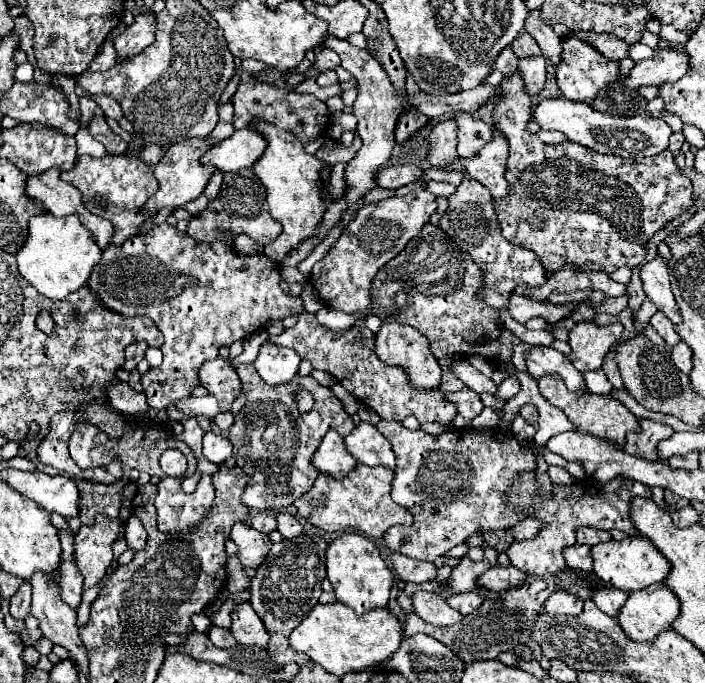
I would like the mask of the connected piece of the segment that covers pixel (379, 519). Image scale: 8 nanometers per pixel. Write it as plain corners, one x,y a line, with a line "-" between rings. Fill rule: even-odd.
358,463
354,471
348,473
344,479
332,479
330,475
320,473
312,489
294,501
294,507
312,525
324,531
332,533
360,531
366,537
380,539
392,525
412,525
412,515
408,515
408,511
404,511
404,507
394,503
390,497
392,479
394,479
392,469
382,465
368,467
362,463

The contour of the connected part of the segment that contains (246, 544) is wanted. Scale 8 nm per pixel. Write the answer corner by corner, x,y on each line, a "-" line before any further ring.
234,523
230,539
238,545
238,559
246,567
256,569
270,551
268,535
252,529
248,523

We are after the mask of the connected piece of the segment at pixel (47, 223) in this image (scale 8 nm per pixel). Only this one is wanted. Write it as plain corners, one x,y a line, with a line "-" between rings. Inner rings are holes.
50,213
32,217
28,221
28,239
22,251
16,253
18,271
48,299
66,299
72,291
88,285
92,269
102,259
102,249
96,245
92,233
78,221
80,219
76,215
58,219

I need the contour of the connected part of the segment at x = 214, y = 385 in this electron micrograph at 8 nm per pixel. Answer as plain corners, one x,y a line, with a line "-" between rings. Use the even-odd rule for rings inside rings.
216,357
204,363
200,367
200,383
218,399
222,411
228,411
232,407
232,401
242,391
240,377
236,375
236,369
228,357

